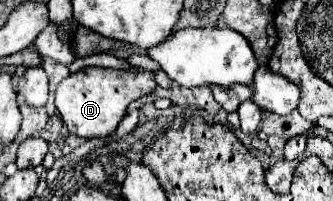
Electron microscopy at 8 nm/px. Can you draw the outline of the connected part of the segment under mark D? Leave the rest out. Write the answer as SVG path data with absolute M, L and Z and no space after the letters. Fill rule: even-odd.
M89 66L59 82L55 106L71 134L85 140L107 140L123 120L129 102L141 98L141 94L153 92L155 86L155 78L147 70L127 72Z

